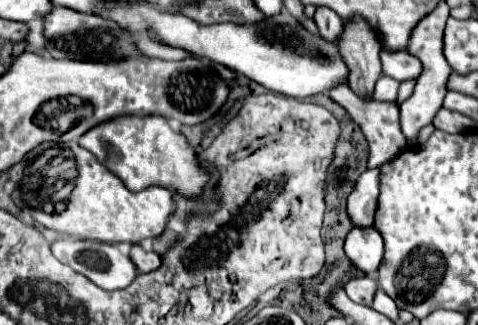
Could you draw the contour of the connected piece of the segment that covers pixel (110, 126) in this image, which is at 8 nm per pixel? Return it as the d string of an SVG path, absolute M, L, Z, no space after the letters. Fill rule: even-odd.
M122 115L108 119L78 139L80 147L94 153L94 157L118 175L130 191L142 191L150 185L174 187L186 197L202 195L208 175L200 169L196 151L186 143L184 135L176 133L160 115Z

